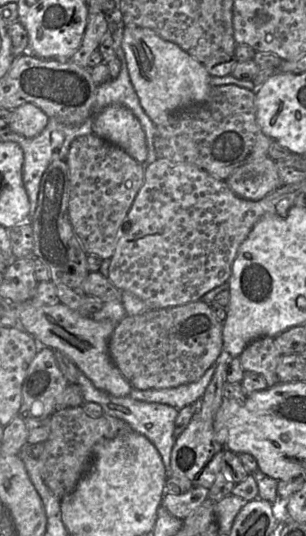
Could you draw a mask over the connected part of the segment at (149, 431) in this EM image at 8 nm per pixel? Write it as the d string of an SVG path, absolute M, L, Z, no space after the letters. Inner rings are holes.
M80 370L78 371L77 384L81 388L84 402L98 403L101 405L104 415L125 421L134 432L142 434L151 441L162 457L168 479L172 475L170 460L172 449L176 441L174 425L179 410L166 404L138 401L130 396L113 396L105 391L97 389Z

